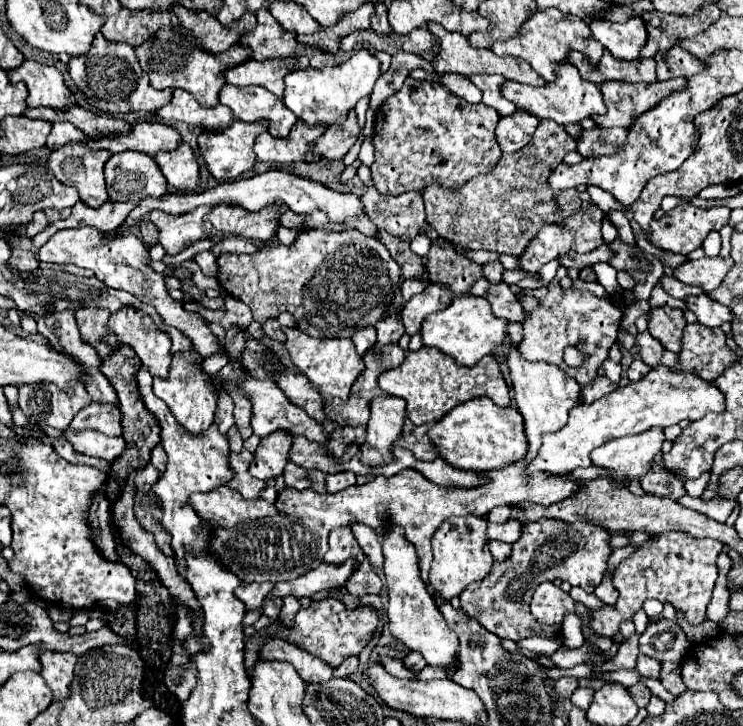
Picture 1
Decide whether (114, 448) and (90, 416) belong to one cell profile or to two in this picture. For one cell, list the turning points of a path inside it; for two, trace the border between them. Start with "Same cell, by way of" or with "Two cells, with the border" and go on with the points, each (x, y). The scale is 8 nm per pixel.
Two cells, with the border (69, 428), (75, 433), (91, 430), (102, 433), (107, 437), (122, 436)

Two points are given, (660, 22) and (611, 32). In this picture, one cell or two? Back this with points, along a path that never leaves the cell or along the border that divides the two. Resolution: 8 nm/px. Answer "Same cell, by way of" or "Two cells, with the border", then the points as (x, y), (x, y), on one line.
Two cells, with the border (640, 58), (640, 52), (642, 52), (643, 47), (645, 47), (645, 45), (647, 44), (648, 39), (647, 28), (641, 16)

